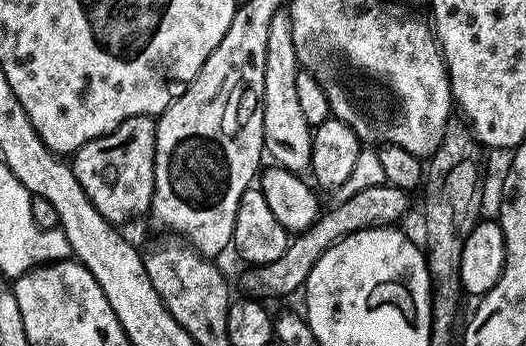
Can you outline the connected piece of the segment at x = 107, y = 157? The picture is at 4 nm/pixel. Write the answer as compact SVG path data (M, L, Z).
M131 117L114 131L98 139L90 139L71 158L70 164L82 191L94 207L110 222L132 221L149 212L154 195L154 163L156 162L156 121L150 117Z

